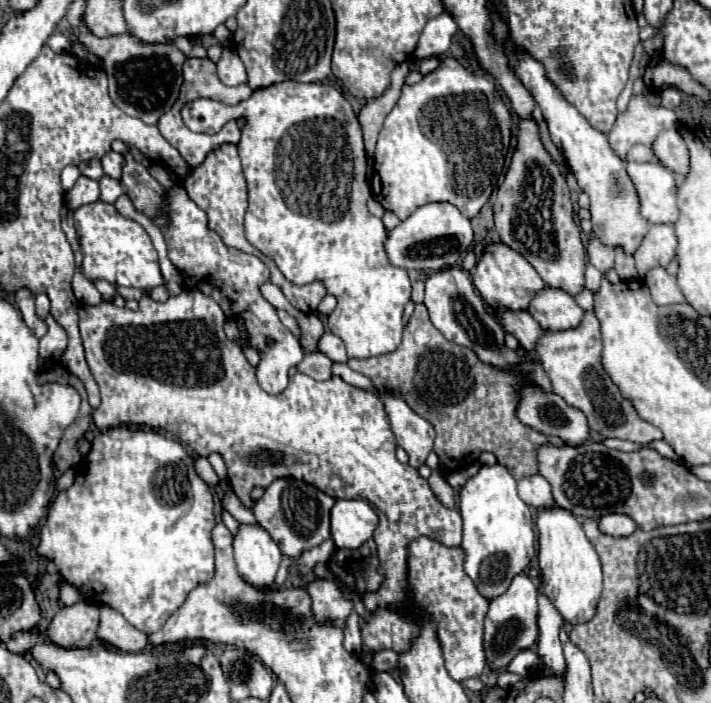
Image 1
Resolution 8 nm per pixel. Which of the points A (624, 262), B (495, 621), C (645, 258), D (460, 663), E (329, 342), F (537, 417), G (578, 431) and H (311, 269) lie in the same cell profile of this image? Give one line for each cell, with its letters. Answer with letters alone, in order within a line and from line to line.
A
B
C
D
E
F G
H

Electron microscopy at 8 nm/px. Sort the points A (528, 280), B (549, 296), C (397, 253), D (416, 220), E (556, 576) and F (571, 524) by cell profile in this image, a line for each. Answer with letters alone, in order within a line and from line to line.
A
B
C D
E F

